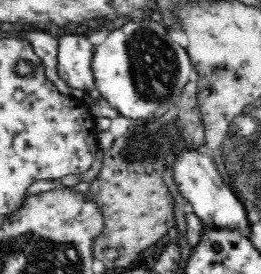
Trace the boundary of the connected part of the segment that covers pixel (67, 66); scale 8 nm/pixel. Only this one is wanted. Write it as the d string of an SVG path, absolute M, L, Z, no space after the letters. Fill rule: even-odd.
M63 33L58 37L58 74L69 85L84 92L95 89L92 61L94 45L87 33Z

